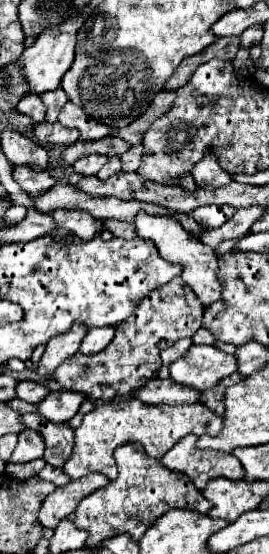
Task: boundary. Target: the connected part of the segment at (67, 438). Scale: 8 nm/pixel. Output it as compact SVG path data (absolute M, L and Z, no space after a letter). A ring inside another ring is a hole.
M24 414L22 424L24 428L42 434L46 442L44 460L52 466L62 466L62 460L66 460L66 456L70 456L72 452L72 444L74 444L72 428L68 428L66 424L52 424L38 414Z

